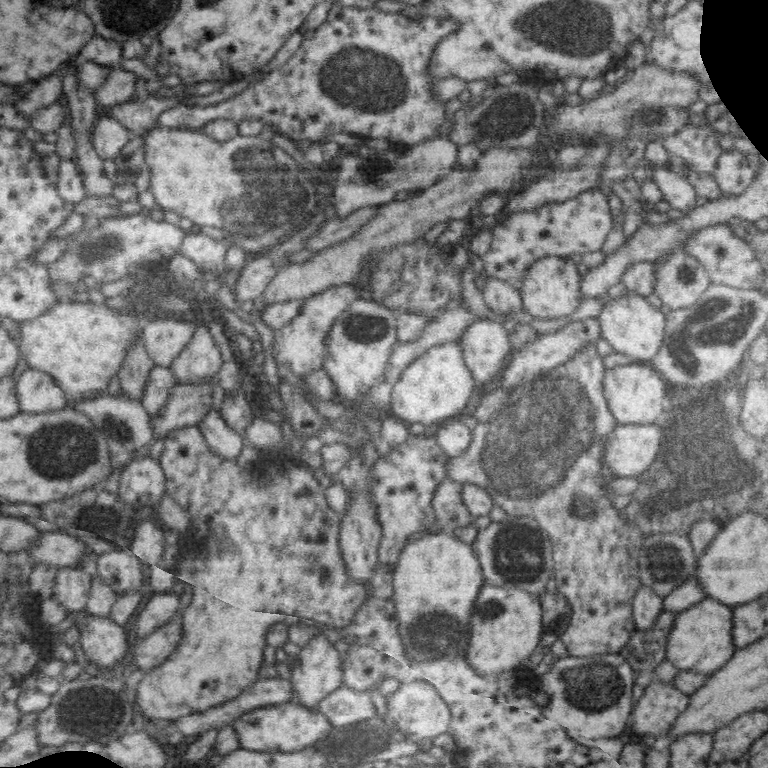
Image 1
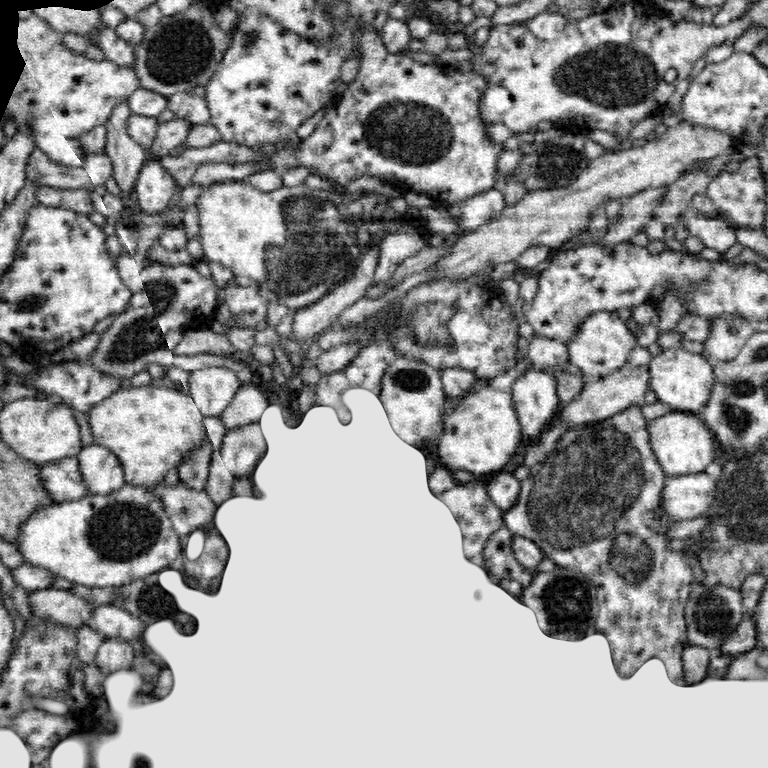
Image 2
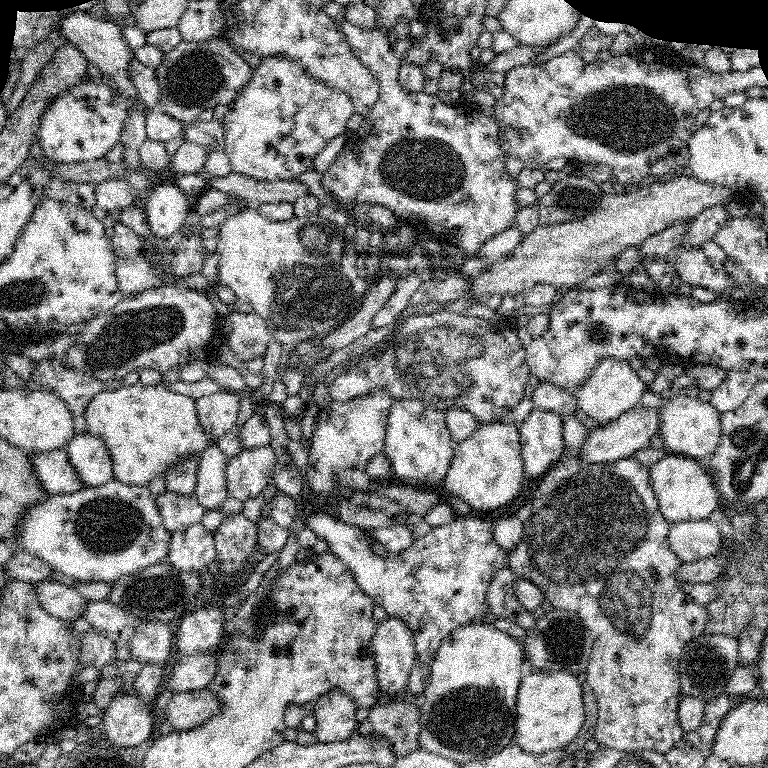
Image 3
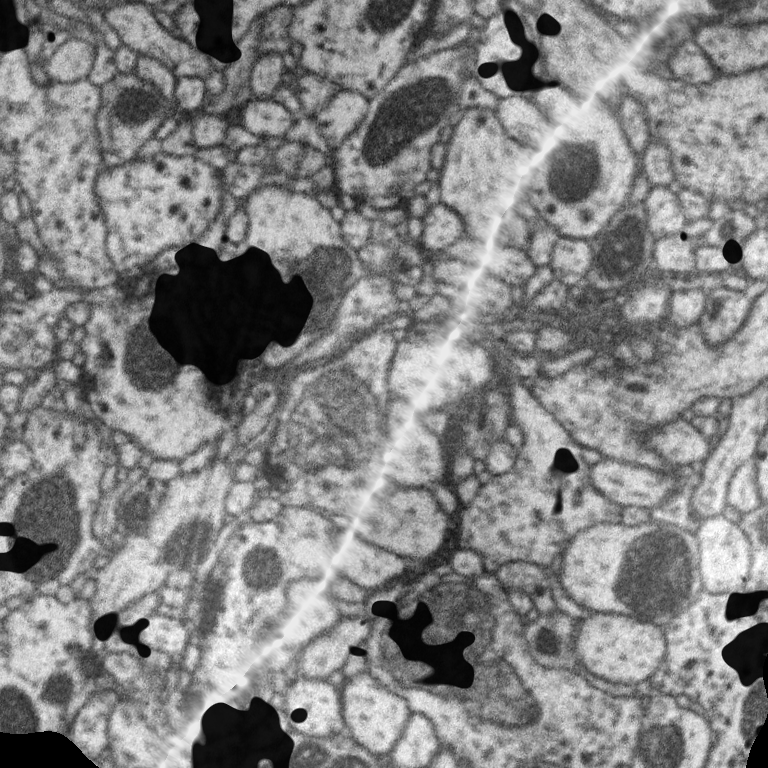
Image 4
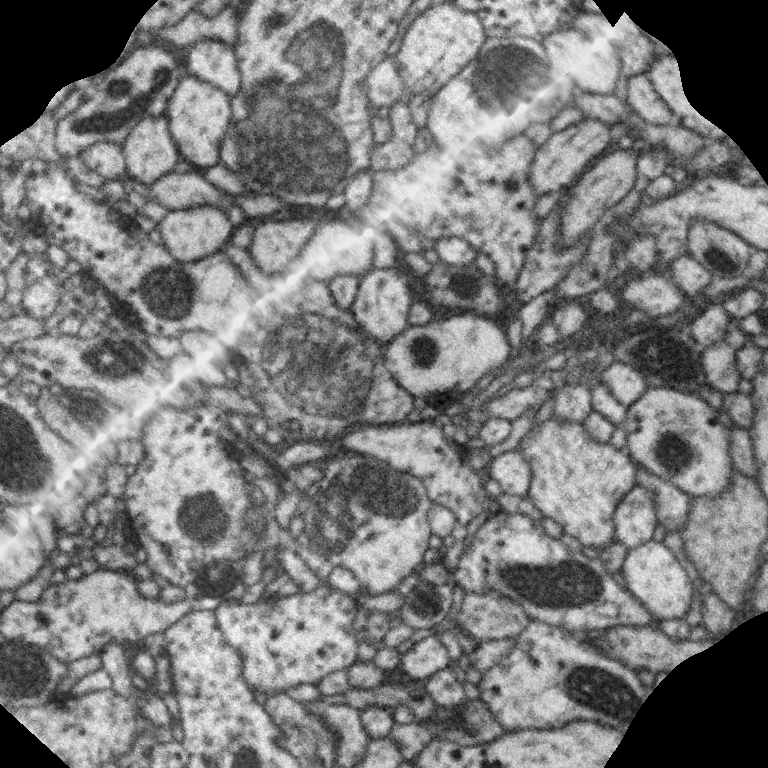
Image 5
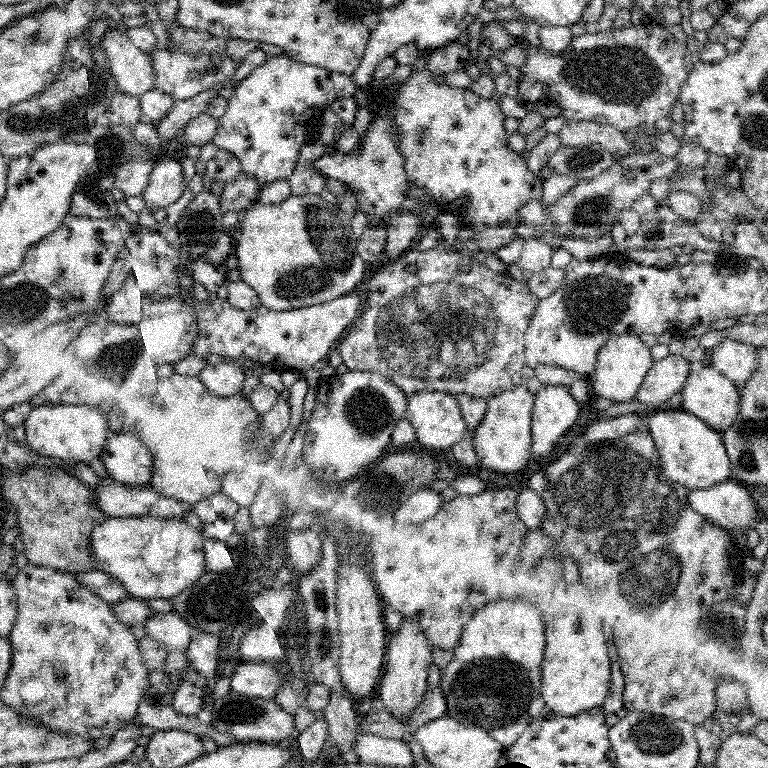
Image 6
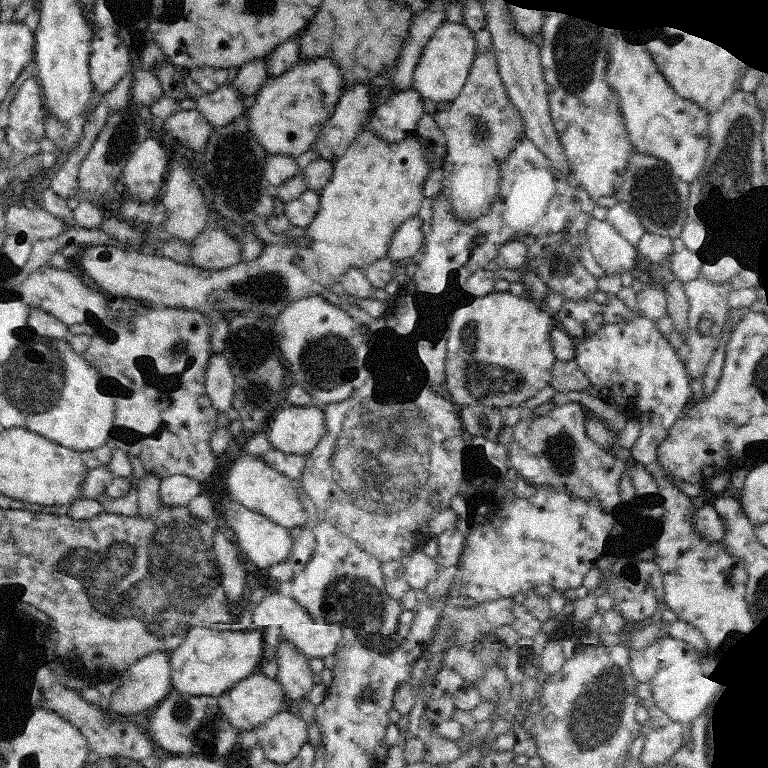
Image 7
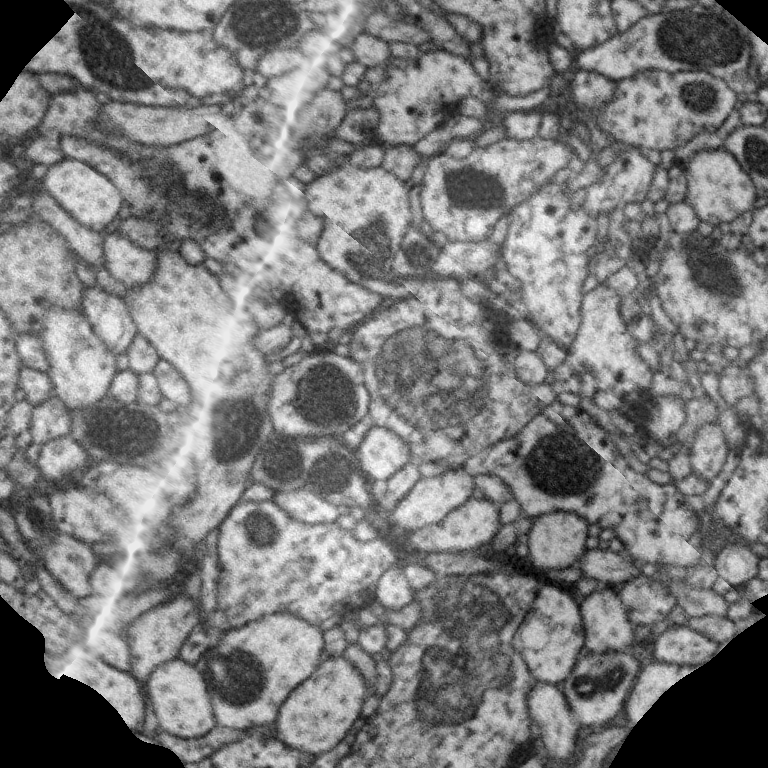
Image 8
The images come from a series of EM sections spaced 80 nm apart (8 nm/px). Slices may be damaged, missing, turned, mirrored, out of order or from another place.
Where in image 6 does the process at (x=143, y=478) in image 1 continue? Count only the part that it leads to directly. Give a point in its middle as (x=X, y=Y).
(x=220, y=555)

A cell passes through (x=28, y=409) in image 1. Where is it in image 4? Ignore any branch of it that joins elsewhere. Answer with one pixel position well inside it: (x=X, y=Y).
(x=519, y=116)

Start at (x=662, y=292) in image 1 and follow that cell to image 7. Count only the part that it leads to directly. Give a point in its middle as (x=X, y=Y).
(x=281, y=737)

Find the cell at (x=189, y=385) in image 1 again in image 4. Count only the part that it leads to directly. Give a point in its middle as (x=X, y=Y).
(x=485, y=295)

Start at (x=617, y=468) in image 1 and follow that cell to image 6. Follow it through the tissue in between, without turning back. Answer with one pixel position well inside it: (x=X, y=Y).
(x=728, y=506)

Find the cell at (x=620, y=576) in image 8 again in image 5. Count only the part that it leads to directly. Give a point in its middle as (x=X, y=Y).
(x=175, y=190)

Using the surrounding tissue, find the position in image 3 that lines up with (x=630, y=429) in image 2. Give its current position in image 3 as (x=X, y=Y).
(x=629, y=470)

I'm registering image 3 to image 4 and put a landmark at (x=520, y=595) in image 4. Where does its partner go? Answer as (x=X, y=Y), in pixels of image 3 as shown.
(x=530, y=597)

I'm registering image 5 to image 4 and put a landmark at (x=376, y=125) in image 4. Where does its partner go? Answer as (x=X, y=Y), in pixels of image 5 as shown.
(x=516, y=595)

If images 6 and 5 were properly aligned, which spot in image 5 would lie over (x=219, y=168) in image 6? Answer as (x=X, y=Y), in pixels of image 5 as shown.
(x=370, y=630)

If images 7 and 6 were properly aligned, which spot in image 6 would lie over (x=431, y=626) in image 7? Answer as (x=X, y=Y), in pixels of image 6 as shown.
(x=585, y=231)

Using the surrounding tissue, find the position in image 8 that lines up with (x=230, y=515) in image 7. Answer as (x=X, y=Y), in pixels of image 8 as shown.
(x=434, y=540)

